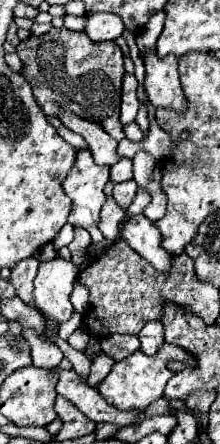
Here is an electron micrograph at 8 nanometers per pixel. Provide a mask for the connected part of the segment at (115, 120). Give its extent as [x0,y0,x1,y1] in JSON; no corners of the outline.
[17,28,123,140]

